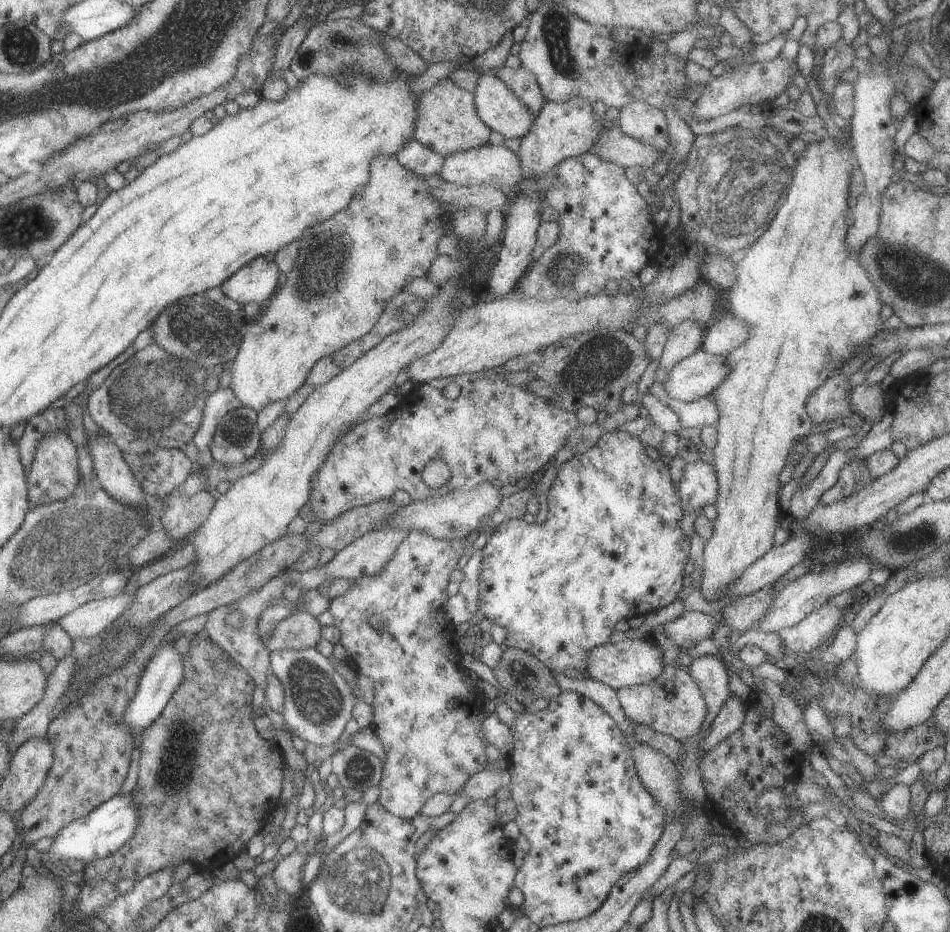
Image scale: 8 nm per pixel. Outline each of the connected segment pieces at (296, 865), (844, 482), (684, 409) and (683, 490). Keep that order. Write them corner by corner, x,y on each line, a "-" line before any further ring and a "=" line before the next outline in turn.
292,851
278,858
272,870
272,878
277,888
285,890
292,897
303,889
302,870
308,855
301,851
=
851,457
838,469
836,483
820,494
820,503
830,505
832,502
840,501
865,485
868,485
873,477
866,465
866,458
=
705,397
691,402
668,399
665,404
679,417
680,424
685,428
707,426
718,422
718,410
715,401
=
701,460
686,463
676,487
680,496
679,506
684,514
679,525
688,538
694,530
695,517
701,514
704,505
714,504
716,501
718,484
714,468

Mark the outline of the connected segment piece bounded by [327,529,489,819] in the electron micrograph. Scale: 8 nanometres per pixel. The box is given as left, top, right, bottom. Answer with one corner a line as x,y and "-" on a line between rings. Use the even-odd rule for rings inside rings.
413,529
411,532
397,545
391,560
385,564
382,571
373,577
361,577
355,579
354,584
347,592
344,592
340,596
334,596
332,593
329,596
329,608
327,609
334,619
334,625
341,632
339,638
339,644
343,646
346,652
347,665
345,670
349,675
363,674
369,678
371,684
373,684
373,718
370,724
370,728
375,736
380,740
382,748
384,750
385,759
383,762
382,777
378,784
378,803
383,806
387,812
393,814
393,816
410,819
415,814
419,813
419,809
425,800
437,792
445,792
449,796
456,796
462,792
463,785
469,780
470,776
473,776
476,772
485,769
487,760
485,757
485,746
489,744
485,737
483,737
481,730
481,722
489,716
489,710
484,709
485,703
481,701
484,696
478,695
478,691
472,689
465,683
463,678
463,666
460,663
462,655
460,654
457,646
452,641
452,629
449,625
449,620
446,618
444,604
448,599
445,586
449,584
449,574
453,572
453,569
460,566
463,559
467,554
466,542
462,539
459,540
445,540
438,539
428,535
425,531

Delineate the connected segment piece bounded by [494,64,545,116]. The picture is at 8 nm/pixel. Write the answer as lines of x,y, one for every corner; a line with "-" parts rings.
500,65
495,68
495,77
503,81
508,89
521,99
521,102
534,114
539,112
545,98
540,91
535,75
523,65
512,68

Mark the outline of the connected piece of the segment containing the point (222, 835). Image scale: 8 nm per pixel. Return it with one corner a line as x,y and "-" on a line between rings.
204,633
188,636
189,649
187,656
182,656
183,665
183,680
182,684
176,688
176,691
171,695
169,702
163,707
161,714
153,720
153,722
142,730
142,741
139,747
140,759
138,761
138,777
134,786
134,799
138,804
139,816
138,825
133,833
133,836
120,846
115,852
109,854
108,857
95,859
85,862
83,878
95,879
98,881
107,881
110,883
119,882
124,878
138,881
144,876
153,874
160,868
171,865
177,866
183,862
189,862
195,866
205,866
205,868
213,868
219,866
227,860
231,860
237,852
244,851
245,843
256,834
266,821
269,821
270,816
277,809
279,804
279,793
281,792
281,781
283,770
285,768
284,759
282,758
281,750
276,742
271,742
261,738
255,727
253,726
250,714
252,708
252,692
255,684
251,677
245,672
244,668
238,666
237,663
226,661
219,646
212,646
213,642
207,642
207,635

